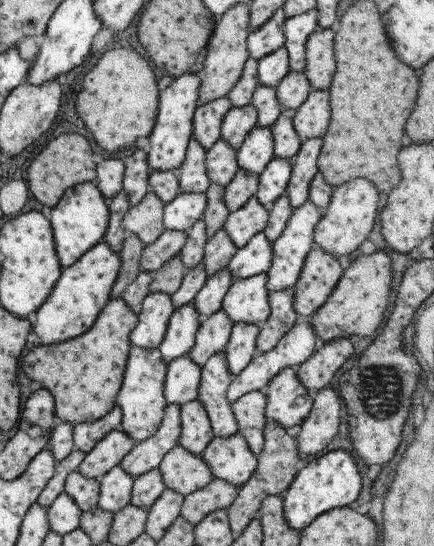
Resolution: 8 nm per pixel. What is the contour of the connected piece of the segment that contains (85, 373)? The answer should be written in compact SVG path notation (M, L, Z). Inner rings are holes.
M109 299L85 334L61 344L35 346L23 356L21 368L27 378L41 382L41 386L55 398L56 422L66 422L71 426L88 423L99 420L113 408L122 383L127 350L130 350L128 336L137 323L137 315L123 299Z

